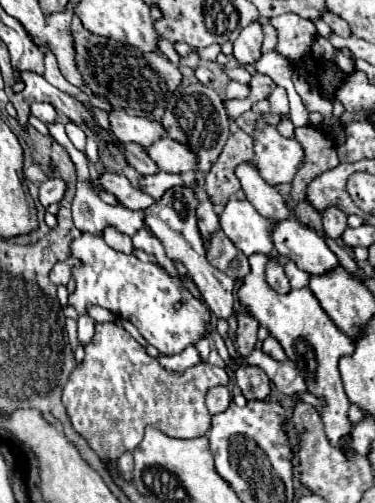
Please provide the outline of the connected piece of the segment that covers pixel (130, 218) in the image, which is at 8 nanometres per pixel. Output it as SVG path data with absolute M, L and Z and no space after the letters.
M55 122L55 124L49 124L49 130L51 130L51 136L69 152L69 156L71 156L75 168L77 168L77 194L75 194L75 200L73 200L73 222L75 222L75 226L77 226L81 232L89 232L89 234L95 234L95 236L101 236L107 226L113 226L115 230L119 230L119 232L123 232L123 234L127 234L127 236L133 236L139 228L143 228L143 220L145 220L143 210L137 210L137 212L135 212L135 210L129 210L129 208L123 208L123 206L111 206L111 204L105 204L105 202L99 198L97 190L95 190L93 184L91 184L87 156L85 156L85 152L81 152L81 150L77 150L77 148L73 146L73 142L69 140L69 136L67 136L67 132L65 132L65 126Z

